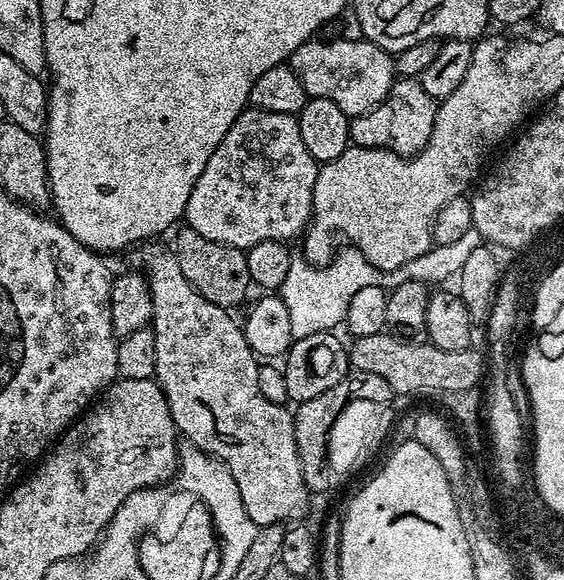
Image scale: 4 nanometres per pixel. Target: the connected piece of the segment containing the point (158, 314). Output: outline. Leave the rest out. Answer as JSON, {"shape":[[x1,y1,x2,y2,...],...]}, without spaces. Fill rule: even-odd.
{"shape":[[152,240,141,245,136,262,152,294,150,329,154,332,154,349,158,356,155,379,166,396,179,437,230,468,230,476,234,476,234,484,238,484,238,493,242,495,246,516,254,520,256,527,279,526,303,519,300,517,308,506,310,488,304,479,298,444,294,440,293,411,287,405,279,406,262,396,258,388,261,363,253,354,241,323,235,322,225,307,210,304,206,296,199,294,190,280,182,276,175,253,160,244]]}

